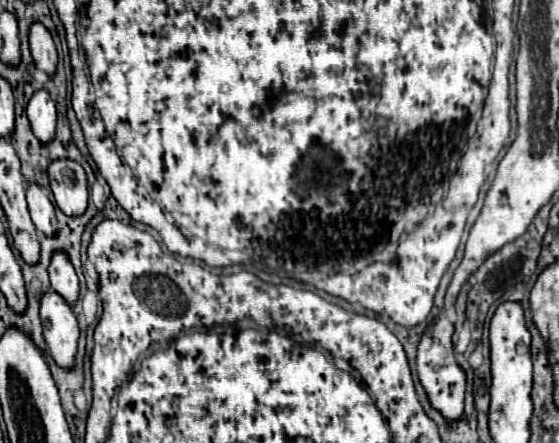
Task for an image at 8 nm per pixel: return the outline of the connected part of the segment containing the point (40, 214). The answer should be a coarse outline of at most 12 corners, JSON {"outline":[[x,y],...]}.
{"outline":[[28,186],[32,222],[54,238],[58,220],[46,192]]}

